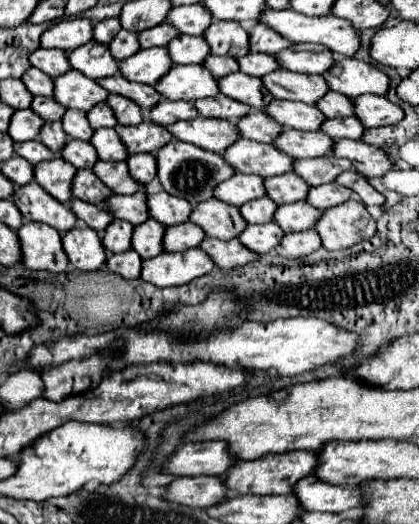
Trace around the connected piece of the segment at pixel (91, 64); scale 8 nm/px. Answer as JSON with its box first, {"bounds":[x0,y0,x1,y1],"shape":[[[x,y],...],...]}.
{"bounds":[67,41,119,79],"shape":[[[89,41],[73,49],[67,55],[67,61],[71,69],[77,69],[89,79],[101,79],[101,77],[111,77],[119,73],[119,65],[111,57],[111,51],[107,49],[107,45],[99,45],[97,41]]]}

